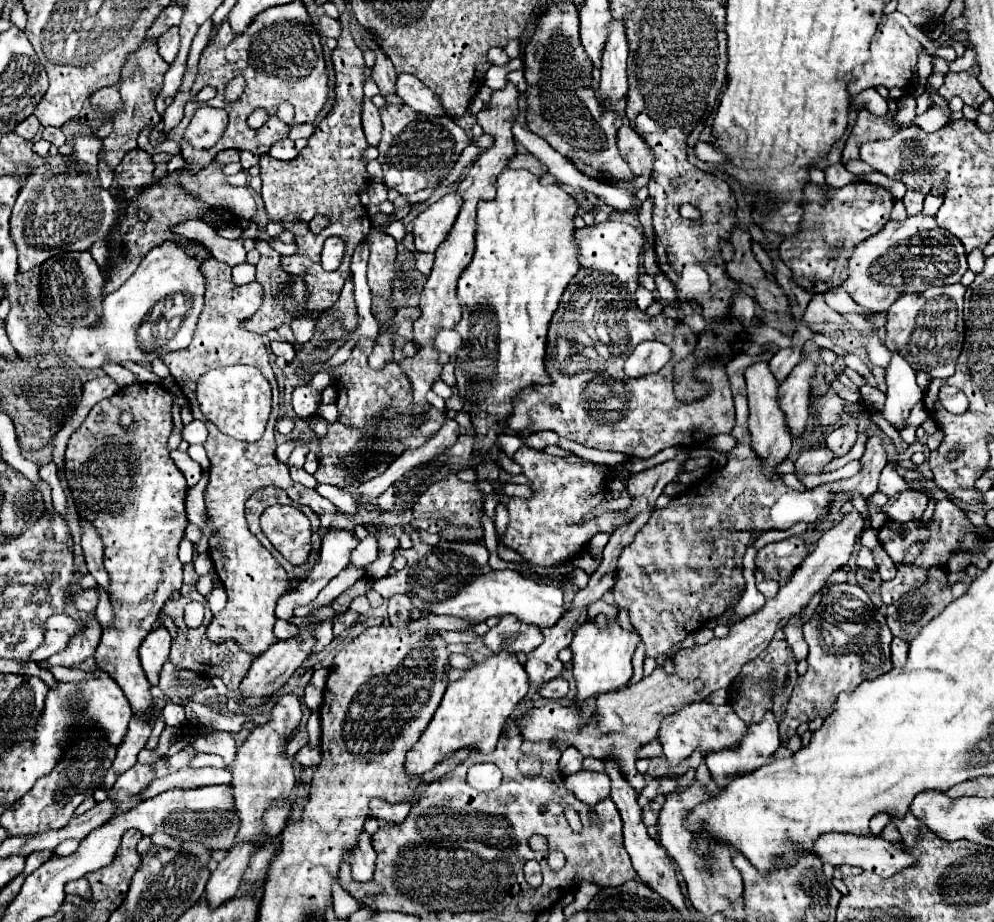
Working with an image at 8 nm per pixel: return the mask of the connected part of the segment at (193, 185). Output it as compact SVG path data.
M212 161L196 175L196 179L188 179L184 181L184 185L192 195L204 199L208 205L228 209L236 217L250 221L252 215L256 213L256 203L254 203L254 197L250 197L250 187L230 185L226 181L222 167L224 165Z

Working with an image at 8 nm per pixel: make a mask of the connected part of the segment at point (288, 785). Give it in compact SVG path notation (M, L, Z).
M296 693L282 695L276 705L266 713L268 721L262 725L254 725L246 737L246 741L240 745L230 773L232 773L232 785L234 785L234 801L240 817L240 829L236 835L236 843L246 843L248 839L260 839L262 837L262 815L268 809L270 803L276 799L286 799L292 793L292 787L296 783L292 761L286 759L284 747L288 741L288 735L298 729L302 719L302 703Z

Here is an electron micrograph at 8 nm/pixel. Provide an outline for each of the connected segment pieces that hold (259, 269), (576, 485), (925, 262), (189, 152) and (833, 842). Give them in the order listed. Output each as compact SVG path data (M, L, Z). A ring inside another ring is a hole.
M256 239L256 249L260 251L260 261L256 265L256 281L264 287L264 301L262 301L260 313L252 315L244 323L244 327L258 335L266 335L270 329L278 329L282 325L290 327L292 319L300 319L300 315L304 315L304 303L308 303L308 291L304 287L304 281L298 275L294 275L294 279L290 279L290 275L282 271L280 253L274 251L268 241Z
M522 445L512 459L522 467L522 475L526 475L532 495L512 497L506 503L510 521L506 527L506 535L498 537L498 543L516 551L528 563L552 567L572 561L586 549L596 533L614 533L626 523L626 511L606 511L580 523L584 515L594 513L598 505L610 497L610 467L586 461L576 455L552 457L528 445Z
M914 215L904 221L888 221L882 231L858 243L848 259L848 279L842 289L862 307L880 313L906 295L920 293L932 285L958 283L966 273L966 251L952 233L940 229L930 215Z
M292 1L292 3L286 3L284 7L272 7L270 11L260 13L252 21L252 25L244 31L244 35L232 37L230 41L226 41L226 21L224 21L222 27L218 29L216 39L202 51L200 65L198 65L198 75L196 75L196 81L192 85L192 95L196 95L206 85L210 85L218 91L214 99L206 101L206 105L224 109L228 113L230 121L228 121L228 127L224 131L222 139L212 149L202 149L202 151L192 149L182 139L182 133L190 123L194 109L200 107L202 103L188 101L186 107L184 107L182 121L174 129L170 129L168 135L166 135L166 139L172 139L180 145L180 153L182 153L186 163L208 165L214 159L214 155L224 151L224 149L250 151L254 155L268 153L272 143L278 141L278 139L284 139L290 131L290 127L286 123L280 123L280 119L276 117L276 105L282 99L286 99L294 105L294 109L296 109L294 123L312 123L316 119L316 115L320 113L322 105L326 103L328 75L326 75L326 65L324 65L322 45L320 45L318 33L314 31L312 21L310 21L302 1ZM236 75L244 75L246 91L240 97L240 101L228 105L228 103L224 103L222 91L224 91L224 85ZM256 109L266 109L268 111L268 121L260 129L250 129L246 119Z
M844 833L820 835L820 839L816 839L816 843L812 845L812 853L822 863L830 863L834 867L856 865L856 867L860 867L864 871L872 871L880 877L890 877L896 871L910 867L914 863L914 859L904 851L902 843L890 843L890 841L884 841L882 837L856 837L856 835L844 835Z

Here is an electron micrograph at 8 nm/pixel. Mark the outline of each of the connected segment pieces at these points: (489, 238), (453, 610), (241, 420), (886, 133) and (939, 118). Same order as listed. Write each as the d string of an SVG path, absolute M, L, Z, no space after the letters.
M504 169L498 175L494 183L496 197L478 203L474 259L458 279L462 319L456 325L456 331L460 333L464 347L456 361L456 381L458 395L466 401L466 405L472 405L464 407L464 411L472 415L472 423L478 435L478 451L488 451L492 445L496 445L496 435L502 433L502 427L512 413L512 397L520 389L534 383L550 383L544 369L548 323L560 303L566 285L580 269L574 237L574 217L578 215L578 203L562 189L560 183L542 187L540 179L540 175L534 175L526 169Z
M412 531L410 539L414 545L402 551L408 559L406 567L396 575L374 581L374 591L378 591L384 599L404 593L410 597L412 605L424 613L452 615L470 623L510 613L524 623L546 629L564 617L564 591L560 587L526 579L512 569L494 571L488 565L490 553L482 543L440 539L438 545L428 545L420 539L418 531Z
M250 365L220 367L204 373L196 383L196 399L198 403L202 403L204 415L222 433L242 441L258 441L262 437L272 407L270 383L256 367Z
M860 111L856 125L846 141L846 147L842 151L842 163L846 163L848 159L858 159L858 149L862 143L866 141L874 141L874 139L882 139L882 137L890 137L898 125L894 123L894 117L890 113L886 113L884 117L872 117L866 115L868 111Z
M934 105L934 107L930 107L926 113L918 115L912 123L918 125L922 131L932 133L932 131L942 129L942 127L948 123L948 117L944 115L944 109L942 109L940 105Z

